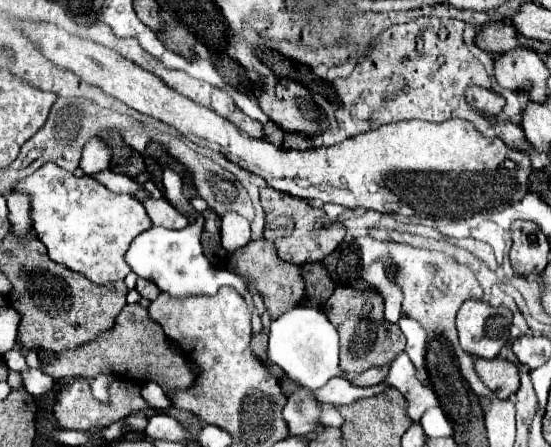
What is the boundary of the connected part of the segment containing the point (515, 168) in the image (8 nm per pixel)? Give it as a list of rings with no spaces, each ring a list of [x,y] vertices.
[[[20,22],[20,28],[28,34],[28,38],[50,58],[54,64],[76,72],[88,84],[100,86],[106,94],[116,96],[130,108],[162,120],[164,124],[176,128],[182,136],[200,144],[204,148],[216,150],[224,154],[230,162],[238,164],[240,168],[264,178],[270,188],[298,196],[298,198],[318,198],[322,202],[340,204],[344,208],[374,208],[380,212],[396,212],[404,216],[418,216],[418,218],[462,218],[470,214],[480,214],[494,210],[504,204],[512,204],[522,200],[528,194],[528,176],[532,172],[530,156],[520,150],[508,148],[500,138],[486,138],[482,136],[474,124],[466,120],[446,120],[440,124],[432,124],[426,120],[402,120],[396,124],[380,126],[378,130],[370,130],[358,136],[352,136],[334,146],[310,148],[310,150],[282,150],[272,146],[266,140],[248,138],[242,130],[230,124],[226,118],[218,116],[216,112],[198,106],[190,98],[178,94],[176,90],[168,88],[160,78],[146,72],[144,68],[128,62],[120,54],[100,44],[82,40],[78,36],[68,34],[66,30],[54,24],[30,24]]]

